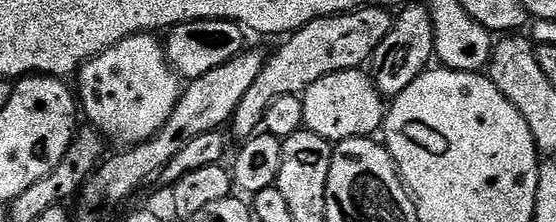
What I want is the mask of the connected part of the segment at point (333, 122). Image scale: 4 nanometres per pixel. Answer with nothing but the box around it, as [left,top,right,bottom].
[304,69,386,144]

